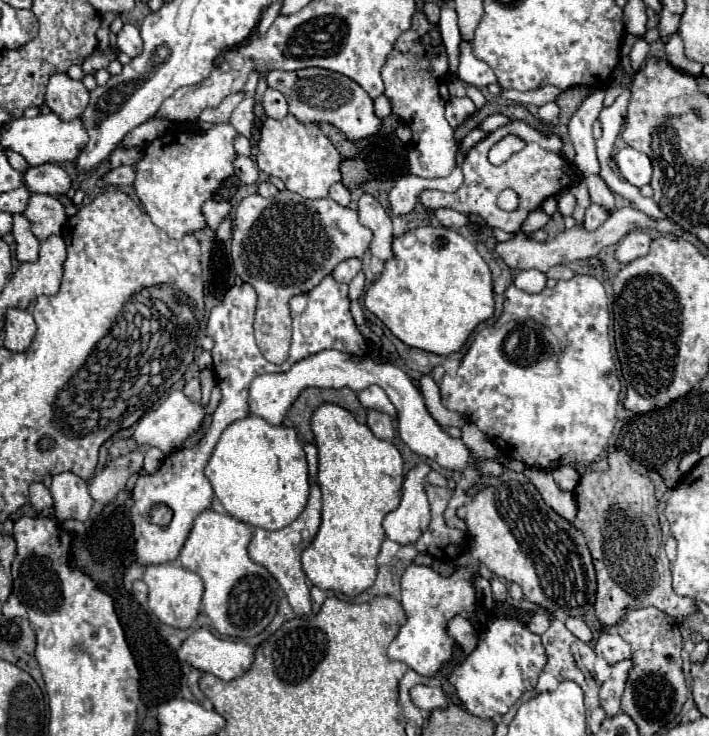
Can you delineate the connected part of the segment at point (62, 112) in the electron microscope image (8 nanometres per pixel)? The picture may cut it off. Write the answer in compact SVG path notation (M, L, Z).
M56 73L48 81L46 105L64 121L76 119L88 105L88 91L82 81L70 79L66 73Z

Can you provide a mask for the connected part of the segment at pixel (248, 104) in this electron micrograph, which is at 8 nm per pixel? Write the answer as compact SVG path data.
M250 73L248 83L244 85L246 99L234 109L234 113L230 117L230 123L244 137L250 137L254 131L254 89L256 89L256 83L258 83L258 75Z

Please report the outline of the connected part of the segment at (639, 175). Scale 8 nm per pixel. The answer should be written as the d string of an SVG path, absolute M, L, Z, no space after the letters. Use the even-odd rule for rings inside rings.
M624 147L614 155L614 161L622 173L622 177L636 185L642 187L646 183L650 183L650 159L648 155L632 149L632 147Z

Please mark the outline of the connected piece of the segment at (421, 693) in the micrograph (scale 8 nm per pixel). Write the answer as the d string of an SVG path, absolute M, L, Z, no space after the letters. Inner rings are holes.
M416 685L412 691L412 701L416 707L424 709L424 711L434 711L434 709L446 709L448 707L448 699L442 691L442 687L426 687L426 685Z

